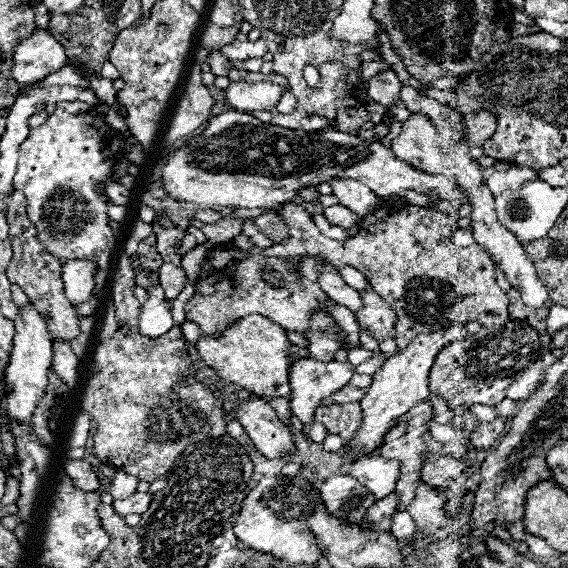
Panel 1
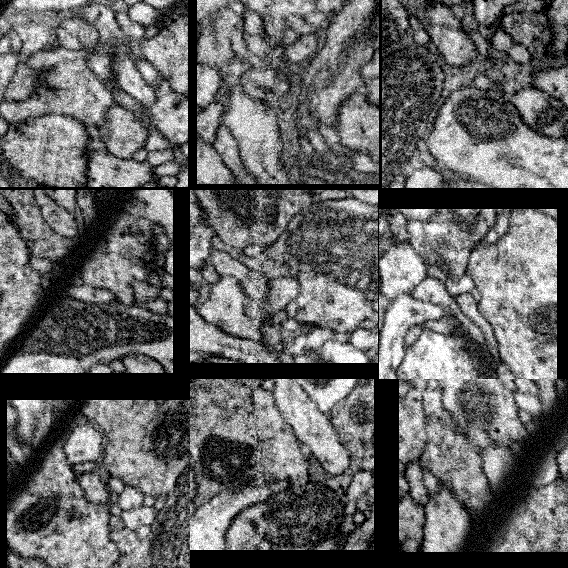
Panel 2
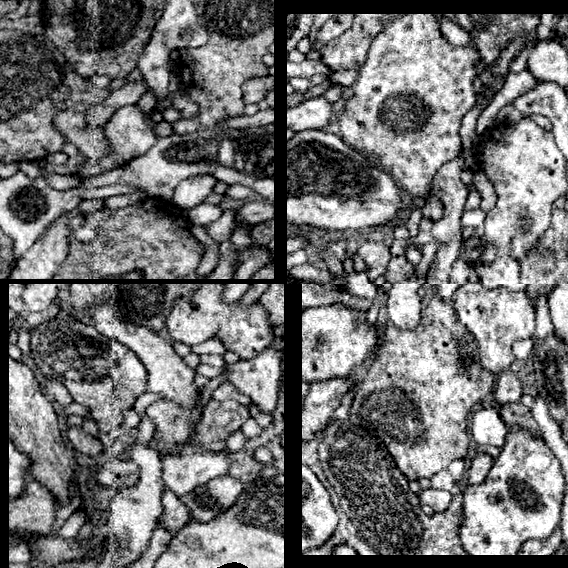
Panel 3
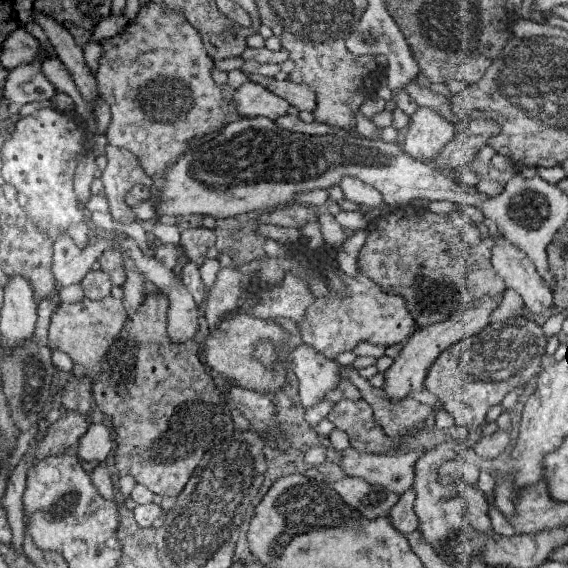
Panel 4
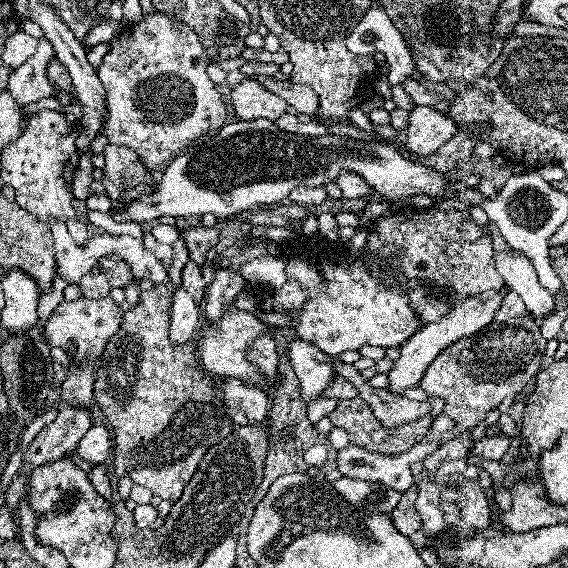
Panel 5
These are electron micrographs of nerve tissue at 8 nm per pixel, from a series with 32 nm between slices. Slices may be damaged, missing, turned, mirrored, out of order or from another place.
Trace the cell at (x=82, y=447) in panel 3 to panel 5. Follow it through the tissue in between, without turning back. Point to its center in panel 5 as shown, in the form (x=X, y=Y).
(x=491, y=448)

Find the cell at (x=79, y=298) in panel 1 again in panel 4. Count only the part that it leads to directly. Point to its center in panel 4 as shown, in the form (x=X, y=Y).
(x=70, y=264)

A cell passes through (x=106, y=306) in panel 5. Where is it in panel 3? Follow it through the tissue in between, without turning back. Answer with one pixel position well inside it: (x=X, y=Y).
(x=496, y=318)

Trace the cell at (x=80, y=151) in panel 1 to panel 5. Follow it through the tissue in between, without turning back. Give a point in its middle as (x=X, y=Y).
(x=40, y=166)

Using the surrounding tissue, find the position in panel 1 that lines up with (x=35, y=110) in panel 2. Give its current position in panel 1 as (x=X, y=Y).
(x=225, y=311)

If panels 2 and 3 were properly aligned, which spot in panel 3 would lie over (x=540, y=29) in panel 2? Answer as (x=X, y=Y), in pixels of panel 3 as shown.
(x=212, y=420)

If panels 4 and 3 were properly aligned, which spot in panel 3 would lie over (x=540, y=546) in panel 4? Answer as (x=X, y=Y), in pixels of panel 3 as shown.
(x=35, y=546)

